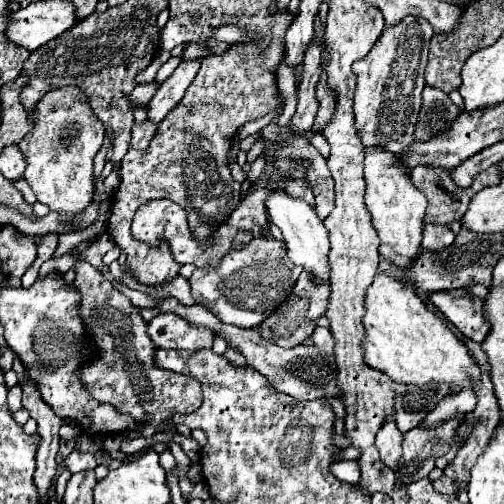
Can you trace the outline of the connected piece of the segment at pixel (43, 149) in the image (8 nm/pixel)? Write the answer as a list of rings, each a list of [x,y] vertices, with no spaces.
[[[62,86],[58,90],[50,90],[38,104],[36,104],[36,122],[34,128],[24,136],[20,148],[28,160],[26,168],[26,182],[30,184],[36,200],[46,204],[50,212],[60,214],[62,224],[72,224],[78,214],[82,214],[94,196],[94,156],[104,142],[104,124],[98,120],[94,110],[90,108],[86,94],[76,86]]]

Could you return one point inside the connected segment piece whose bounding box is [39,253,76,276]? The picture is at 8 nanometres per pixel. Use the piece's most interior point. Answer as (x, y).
(63, 264)

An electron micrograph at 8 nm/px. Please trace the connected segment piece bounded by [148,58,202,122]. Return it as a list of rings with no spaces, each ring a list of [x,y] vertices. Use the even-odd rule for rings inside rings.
[[[202,58],[186,60],[174,70],[174,74],[158,88],[158,92],[150,100],[148,120],[162,122],[164,116],[170,112],[170,108],[178,106],[178,102],[186,94],[186,88],[192,84],[192,80],[194,80],[194,76],[196,76],[196,72],[200,68],[200,62],[202,62]]]

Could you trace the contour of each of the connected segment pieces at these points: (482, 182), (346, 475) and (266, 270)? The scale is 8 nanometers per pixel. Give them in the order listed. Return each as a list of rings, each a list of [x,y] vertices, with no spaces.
[[[492,166],[492,168],[480,172],[480,176],[476,176],[474,184],[470,186],[470,192],[476,194],[476,192],[480,192],[486,186],[496,186],[498,182],[500,182],[500,170],[496,166]]]
[[[340,460],[334,462],[330,466],[330,472],[342,480],[342,482],[350,482],[350,484],[358,484],[360,482],[360,464],[356,460]]]
[[[254,238],[248,244],[232,248],[216,266],[196,268],[190,276],[190,290],[196,304],[208,308],[224,324],[254,328],[278,308],[292,292],[302,268],[290,262],[286,244],[274,238]]]

